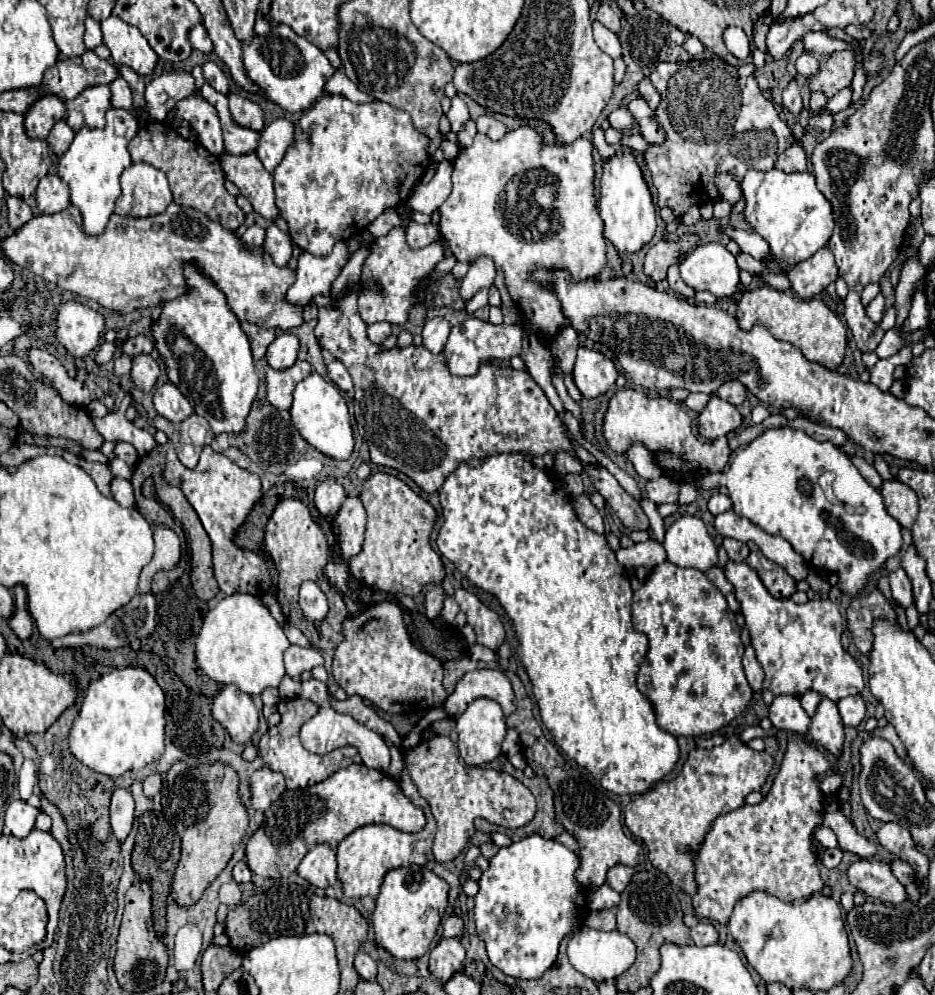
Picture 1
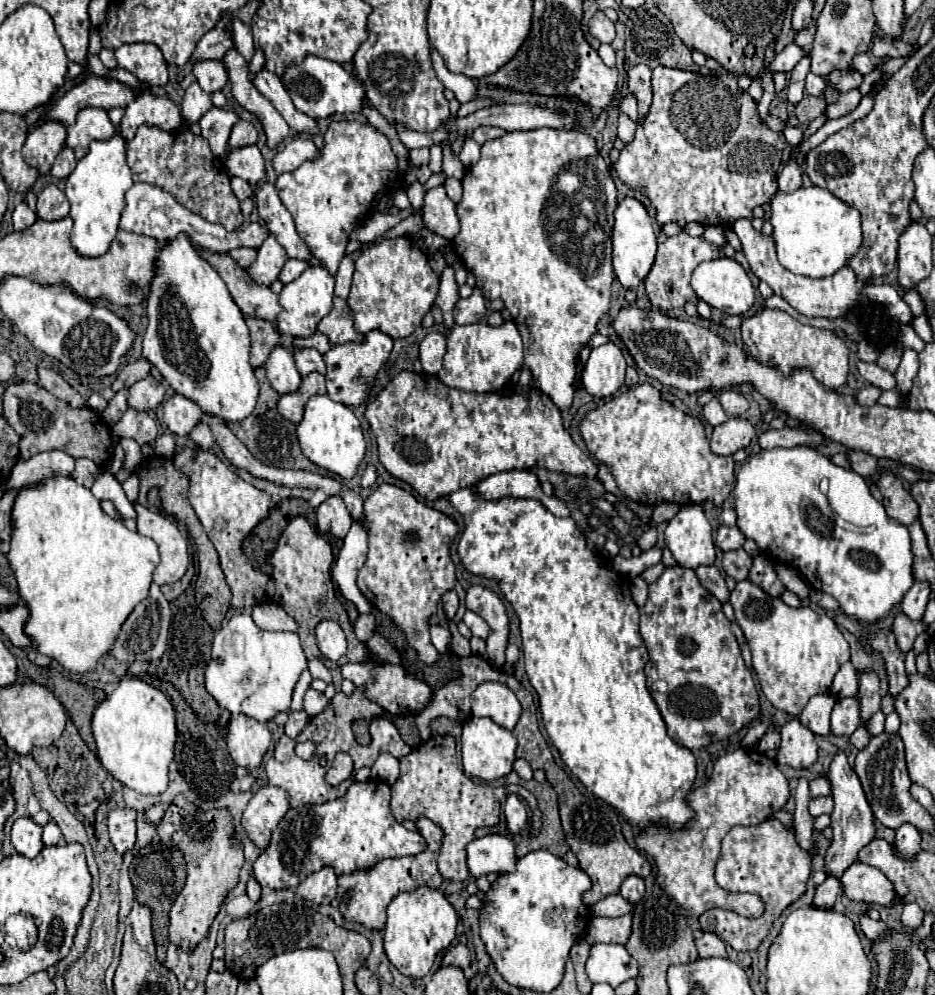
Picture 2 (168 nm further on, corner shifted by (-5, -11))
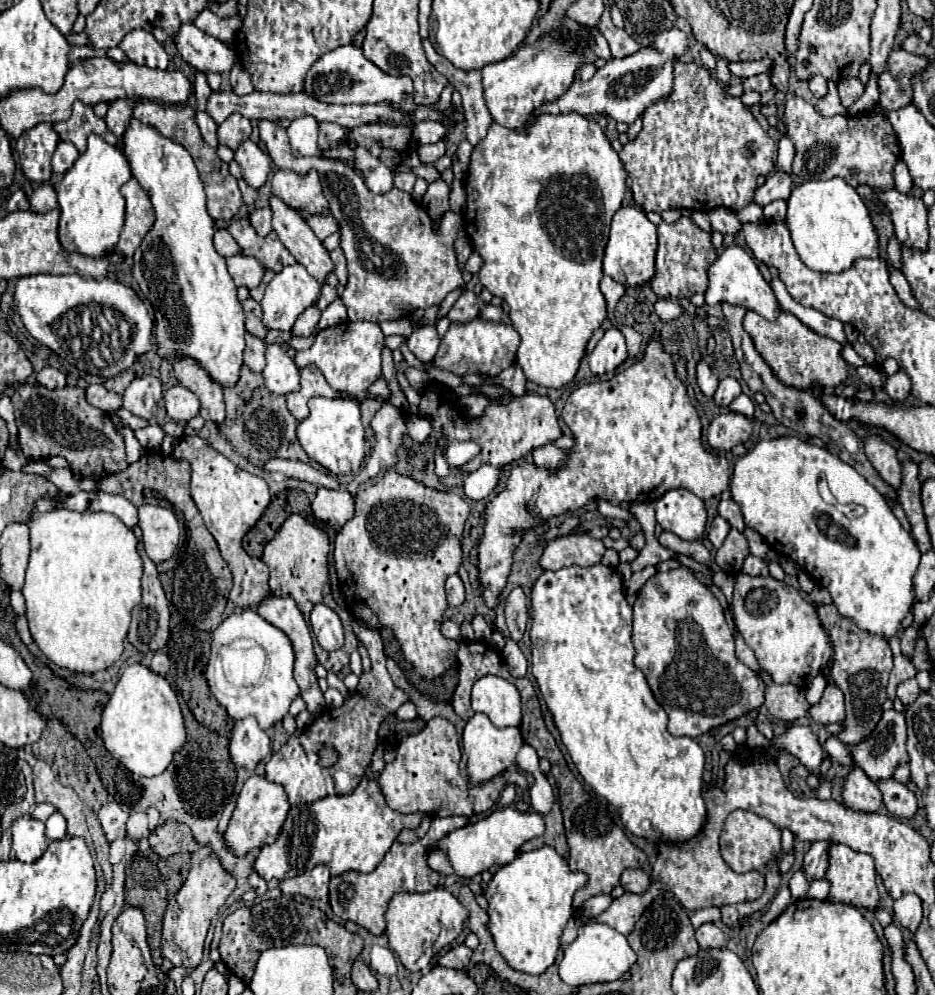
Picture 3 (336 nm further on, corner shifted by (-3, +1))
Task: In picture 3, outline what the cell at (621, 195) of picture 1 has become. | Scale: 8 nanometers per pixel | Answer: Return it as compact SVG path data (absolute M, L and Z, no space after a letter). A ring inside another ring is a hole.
M623 206L611 222L609 240L603 256L603 272L615 282L629 286L641 286L655 276L655 252L657 252L657 226L651 224L643 210L637 206Z

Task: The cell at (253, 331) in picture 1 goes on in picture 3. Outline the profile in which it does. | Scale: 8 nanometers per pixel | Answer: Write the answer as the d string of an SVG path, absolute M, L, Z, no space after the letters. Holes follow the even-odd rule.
M247 298L243 302L243 310L245 310L245 330L251 332L257 338L263 338L267 334L267 328L261 324L261 306L259 306L259 302L255 302L253 298Z

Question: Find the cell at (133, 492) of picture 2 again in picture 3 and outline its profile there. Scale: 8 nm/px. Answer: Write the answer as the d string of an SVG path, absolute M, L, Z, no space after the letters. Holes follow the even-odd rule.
M113 412L113 414L109 414L111 416L111 420L113 420L113 424L115 424L115 428L117 428L117 432L123 436L123 440L125 440L125 446L127 446L127 462L131 464L131 462L135 462L135 460L139 460L139 456L143 454L143 448L141 448L141 444L139 444L139 440L135 438L135 434L133 434L133 430L129 428L129 426L125 426L123 422L121 422L121 418Z

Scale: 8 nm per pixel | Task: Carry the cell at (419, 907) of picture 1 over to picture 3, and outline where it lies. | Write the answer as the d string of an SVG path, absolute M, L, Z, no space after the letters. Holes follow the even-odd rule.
M435 888L427 894L399 892L389 902L389 910L387 910L385 934L389 938L389 948L399 956L401 964L409 972L419 972L431 964L437 952L449 946L463 932L463 924L467 918L469 912L445 888Z

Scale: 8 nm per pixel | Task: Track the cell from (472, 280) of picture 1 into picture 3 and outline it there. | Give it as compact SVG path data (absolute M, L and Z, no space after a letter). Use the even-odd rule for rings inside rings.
M465 290L461 298L453 304L453 308L447 312L447 318L451 322L471 322L479 316L477 308L477 296L471 290Z

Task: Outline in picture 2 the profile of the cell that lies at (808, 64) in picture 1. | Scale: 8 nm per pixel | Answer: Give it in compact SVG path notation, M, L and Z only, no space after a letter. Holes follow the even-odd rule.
M813 72L807 74L807 84L805 84L805 92L811 96L821 96L825 92L825 80Z

